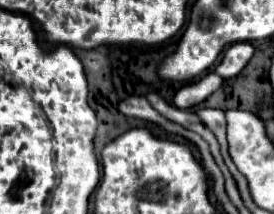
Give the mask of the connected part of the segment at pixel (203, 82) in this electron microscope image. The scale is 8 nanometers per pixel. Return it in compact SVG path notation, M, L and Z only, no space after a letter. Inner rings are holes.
M209 71L203 79L197 79L197 81L189 83L189 85L183 85L175 93L175 105L179 109L191 109L191 107L203 103L221 85L223 85L223 79L219 75L215 75L215 71Z

